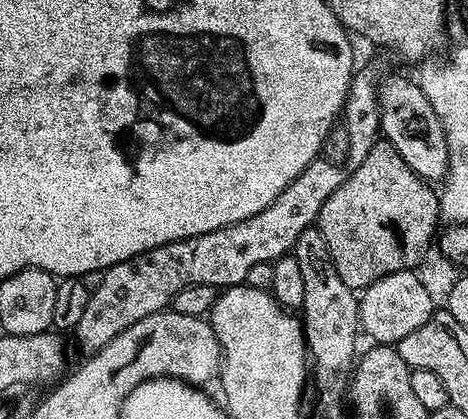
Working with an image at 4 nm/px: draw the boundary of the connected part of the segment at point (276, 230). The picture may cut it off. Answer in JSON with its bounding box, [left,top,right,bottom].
[83,62,382,340]

